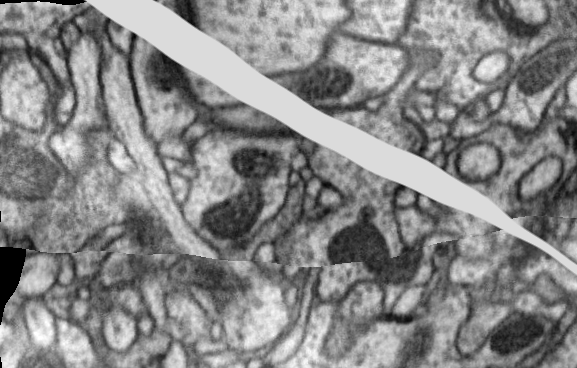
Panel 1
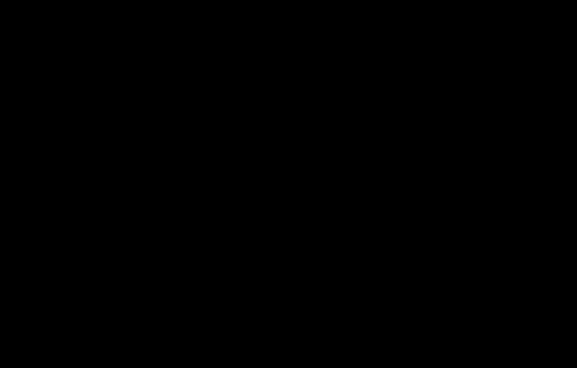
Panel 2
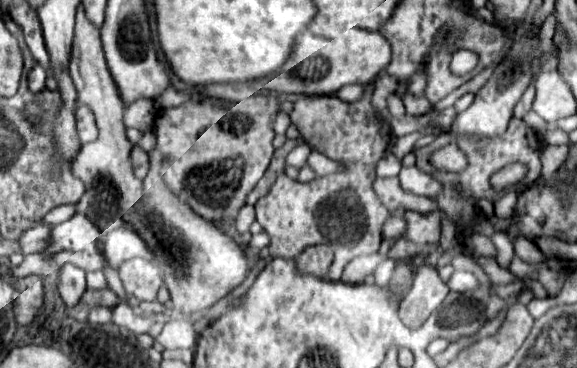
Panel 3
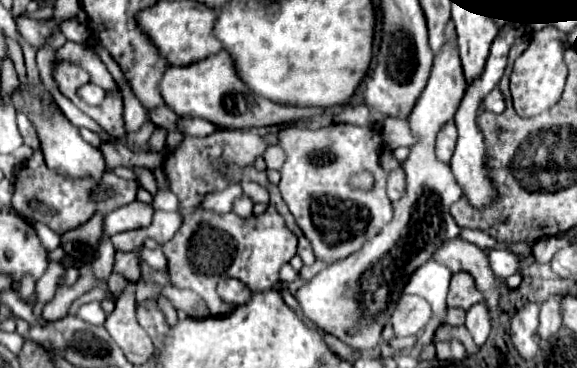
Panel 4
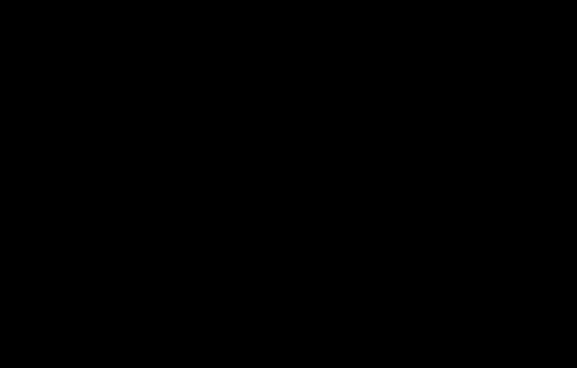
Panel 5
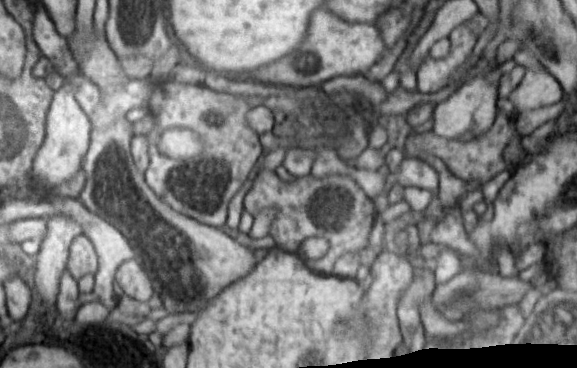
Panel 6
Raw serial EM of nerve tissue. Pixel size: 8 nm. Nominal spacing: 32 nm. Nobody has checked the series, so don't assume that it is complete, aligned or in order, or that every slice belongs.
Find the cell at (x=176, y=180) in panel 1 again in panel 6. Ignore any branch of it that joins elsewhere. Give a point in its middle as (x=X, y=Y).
(x=140, y=144)

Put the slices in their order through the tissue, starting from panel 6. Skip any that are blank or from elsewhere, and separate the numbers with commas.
6, 4, 3, 1

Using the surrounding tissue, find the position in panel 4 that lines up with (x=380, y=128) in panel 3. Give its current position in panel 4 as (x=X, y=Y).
(x=172, y=162)

